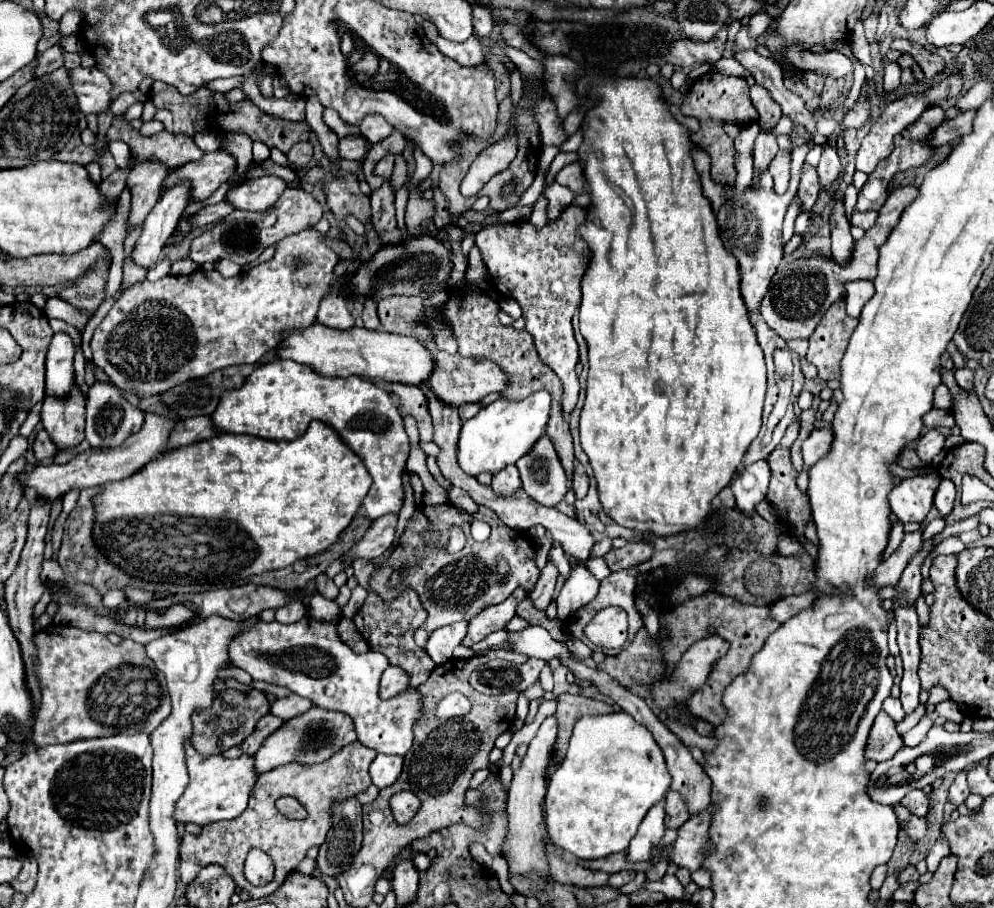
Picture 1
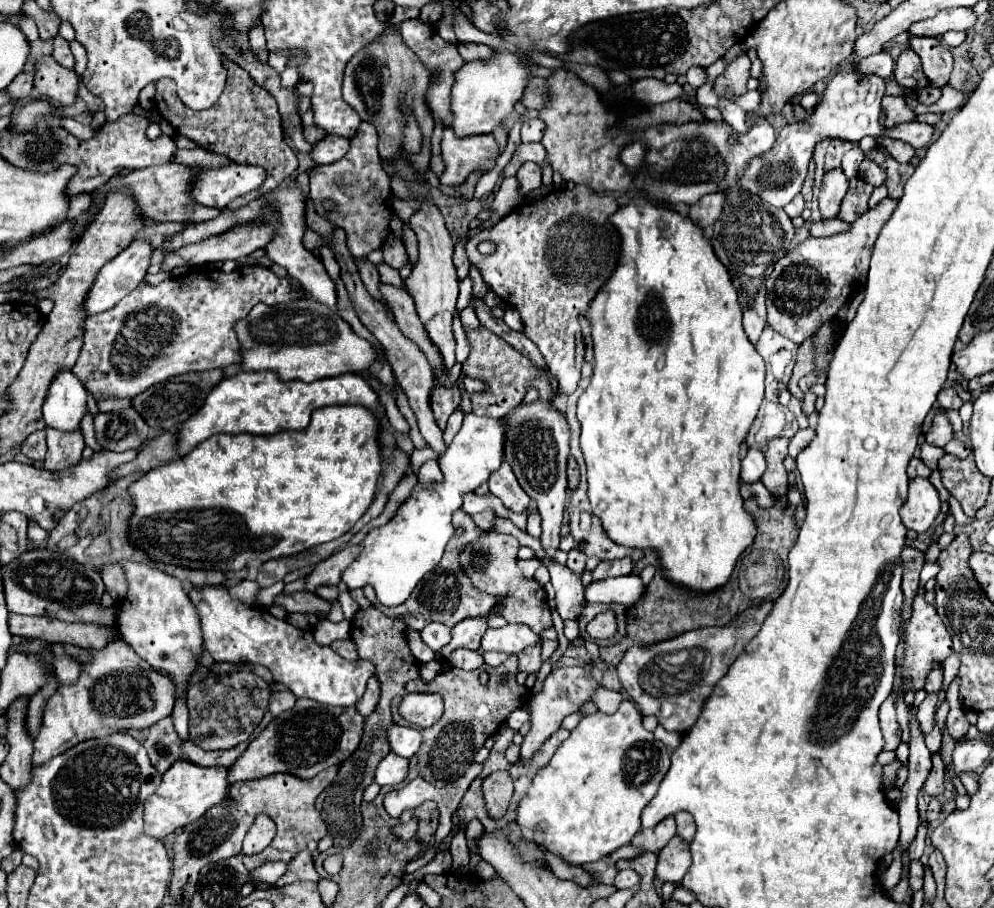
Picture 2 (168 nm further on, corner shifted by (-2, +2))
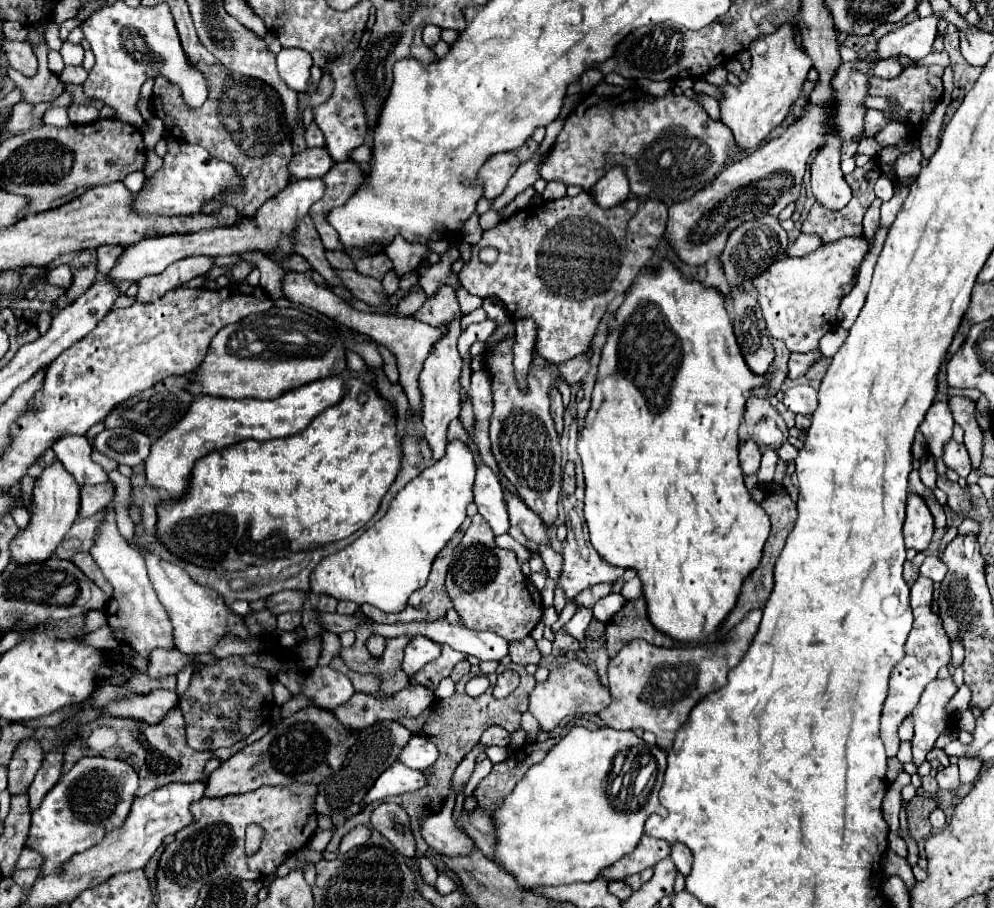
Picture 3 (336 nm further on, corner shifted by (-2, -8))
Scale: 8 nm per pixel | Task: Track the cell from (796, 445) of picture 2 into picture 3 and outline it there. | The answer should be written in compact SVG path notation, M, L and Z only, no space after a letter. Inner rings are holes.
M786 441L786 443L784 443L780 449L778 449L778 455L780 455L780 459L788 461L788 473L794 473L794 465L792 465L792 461L796 459L798 449Z

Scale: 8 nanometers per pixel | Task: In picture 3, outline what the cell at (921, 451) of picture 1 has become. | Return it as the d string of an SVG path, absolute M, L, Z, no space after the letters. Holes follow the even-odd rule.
M936 401L936 403L928 409L926 419L924 419L924 423L920 425L920 431L922 431L924 437L926 437L928 449L930 449L930 453L934 455L938 475L944 475L947 470L942 455L944 443L948 443L948 439L952 439L952 427L954 427L952 413L950 413L950 409L948 409L948 403L942 403L942 401Z

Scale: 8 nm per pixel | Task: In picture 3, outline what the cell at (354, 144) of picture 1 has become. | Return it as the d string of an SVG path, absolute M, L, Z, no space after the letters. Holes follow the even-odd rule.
M304 149L294 155L288 163L288 171L294 179L318 179L324 177L334 165L334 159L328 155L328 149Z

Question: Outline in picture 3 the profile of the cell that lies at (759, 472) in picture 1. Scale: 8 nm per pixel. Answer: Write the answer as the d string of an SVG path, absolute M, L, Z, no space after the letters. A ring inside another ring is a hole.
M746 441L740 445L740 467L742 467L744 475L758 473L760 457L762 457L762 453L758 451L758 445L754 441Z

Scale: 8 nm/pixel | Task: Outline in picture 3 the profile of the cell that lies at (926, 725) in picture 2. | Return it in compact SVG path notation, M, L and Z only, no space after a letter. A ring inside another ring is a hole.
M952 677L948 679L934 679L924 695L920 697L920 703L912 711L914 721L914 739L912 739L912 755L916 747L916 761L914 765L920 767L926 761L926 755L934 747L940 733L952 725L952 721L944 713L944 705L948 699L956 693L956 685Z

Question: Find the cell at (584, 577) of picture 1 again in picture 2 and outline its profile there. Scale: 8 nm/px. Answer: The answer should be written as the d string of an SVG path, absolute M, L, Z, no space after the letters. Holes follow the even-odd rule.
M626 575L618 579L606 579L606 581L594 581L586 587L586 601L590 603L622 603L632 605L640 597L640 577L638 575Z

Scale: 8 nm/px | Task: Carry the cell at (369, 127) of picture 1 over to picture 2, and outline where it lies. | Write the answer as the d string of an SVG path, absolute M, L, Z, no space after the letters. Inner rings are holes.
M366 121L360 123L356 135L350 139L350 151L336 163L330 165L316 165L310 171L310 199L314 203L314 211L330 221L334 227L346 231L346 243L350 253L360 259L366 257L370 251L382 247L390 233L390 177L382 169L382 159L378 155L378 137L376 129ZM332 199L336 201L334 211L324 211L322 201Z

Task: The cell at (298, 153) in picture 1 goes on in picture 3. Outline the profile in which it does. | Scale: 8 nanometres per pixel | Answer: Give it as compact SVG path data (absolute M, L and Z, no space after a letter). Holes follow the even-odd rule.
M312 123L312 125L306 129L304 139L306 139L306 147L324 147L324 135L322 135L322 131L318 129L316 123Z

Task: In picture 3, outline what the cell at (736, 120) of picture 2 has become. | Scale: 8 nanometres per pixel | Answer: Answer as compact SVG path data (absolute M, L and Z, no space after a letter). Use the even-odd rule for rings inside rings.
M702 95L702 105L704 105L704 109L706 109L706 113L712 117L712 119L720 119L720 107L718 107L718 101L714 99L714 97L708 97L708 95Z

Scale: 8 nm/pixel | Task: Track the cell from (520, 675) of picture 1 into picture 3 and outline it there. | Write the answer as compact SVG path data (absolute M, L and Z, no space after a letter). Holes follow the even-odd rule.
M526 637L522 641L514 641L512 647L510 647L510 657L512 657L512 663L518 663L518 665L538 665L542 655L536 647L536 641L532 637Z

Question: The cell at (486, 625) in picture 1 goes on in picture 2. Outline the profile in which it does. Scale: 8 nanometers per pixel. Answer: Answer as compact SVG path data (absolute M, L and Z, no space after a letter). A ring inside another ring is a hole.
M472 617L472 619L464 619L460 623L456 623L452 627L452 641L448 645L444 645L440 651L436 651L434 659L440 661L440 655L444 659L450 659L450 653L458 647L476 651L480 647L480 633L484 633L486 627L488 625L486 625L484 617Z

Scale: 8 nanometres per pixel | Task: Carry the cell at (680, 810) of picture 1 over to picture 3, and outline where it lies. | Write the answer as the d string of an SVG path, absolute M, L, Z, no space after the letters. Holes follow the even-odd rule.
M644 835L644 839L640 839L640 847L636 847L632 855L624 855L620 863L614 863L600 875L604 875L608 881L618 881L628 875L640 873L648 867L654 867L658 861L662 861L668 855L670 855L670 843L664 843L664 839Z

